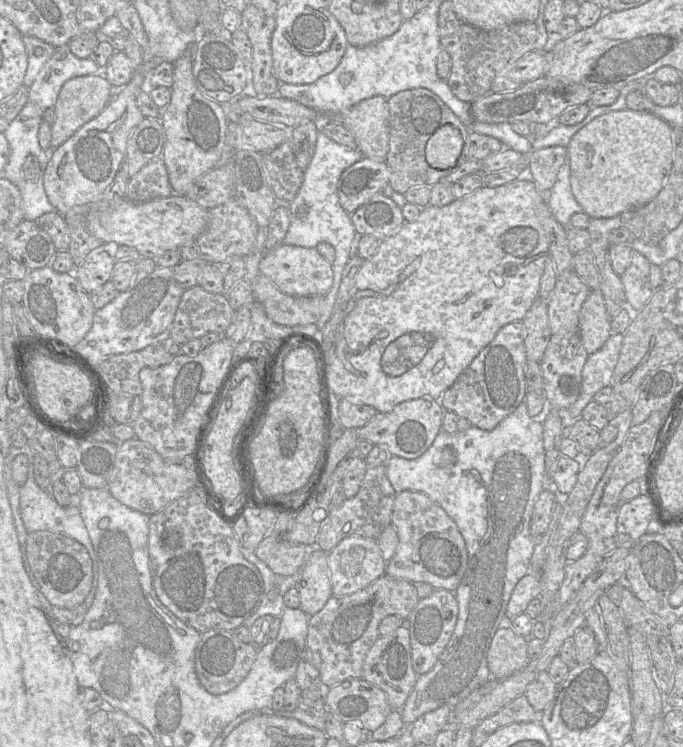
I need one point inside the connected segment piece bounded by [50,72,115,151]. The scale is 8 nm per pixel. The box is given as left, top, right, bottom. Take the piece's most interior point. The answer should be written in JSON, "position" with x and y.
{"position":[81,99]}

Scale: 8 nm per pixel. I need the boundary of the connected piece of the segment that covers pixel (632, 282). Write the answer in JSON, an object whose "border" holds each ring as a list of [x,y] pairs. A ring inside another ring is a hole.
{"border":[[[632,249],[631,264],[620,276],[627,306],[633,312],[641,311],[654,293],[649,282],[650,265],[646,257]]]}

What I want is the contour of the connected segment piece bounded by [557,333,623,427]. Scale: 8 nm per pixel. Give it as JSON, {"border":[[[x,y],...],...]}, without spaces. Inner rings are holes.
{"border":[[[614,334],[596,352],[589,354],[582,370],[582,391],[577,401],[566,410],[558,410],[563,427],[572,427],[582,410],[604,387],[611,386],[614,370],[623,344],[623,334]]]}

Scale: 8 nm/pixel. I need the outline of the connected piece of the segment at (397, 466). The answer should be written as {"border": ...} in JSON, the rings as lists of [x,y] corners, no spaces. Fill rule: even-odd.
{"border":[[[523,401],[512,414],[507,416],[497,427],[495,427],[491,431],[485,431],[474,426],[471,426],[466,431],[457,431],[452,434],[446,433],[445,431],[441,430],[436,436],[432,445],[420,457],[409,460],[398,456],[390,456],[385,464],[385,467],[386,475],[397,494],[406,490],[424,493],[448,514],[448,516],[456,523],[461,535],[463,536],[468,553],[466,572],[458,588],[454,592],[458,602],[459,612],[453,634],[446,648],[439,656],[434,667],[429,672],[418,676],[413,690],[408,696],[404,706],[400,710],[403,722],[405,724],[404,729],[405,731],[408,731],[411,725],[422,715],[431,712],[441,706],[449,706],[453,709],[457,704],[466,699],[472,692],[483,687],[492,679],[487,665],[488,649],[498,628],[504,626],[507,618],[507,605],[515,586],[525,575],[527,575],[531,571],[532,554],[534,552],[534,548],[538,539],[532,536],[530,532],[530,522],[535,503],[537,502],[541,492],[546,489],[543,424],[539,423],[529,416],[527,405],[525,401]],[[447,446],[453,447],[456,451],[457,459],[455,463],[447,463],[443,460],[443,449]]]}

